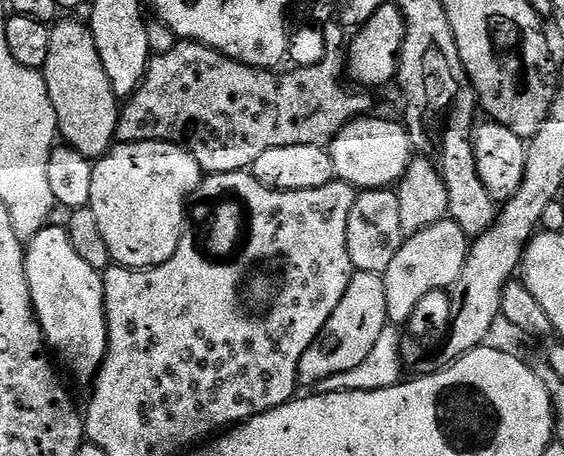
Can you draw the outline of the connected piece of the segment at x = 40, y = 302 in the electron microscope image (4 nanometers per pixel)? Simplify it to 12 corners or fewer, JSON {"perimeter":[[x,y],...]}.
{"perimeter":[[64,226],[24,249],[47,347],[91,385],[108,349],[103,275]]}

